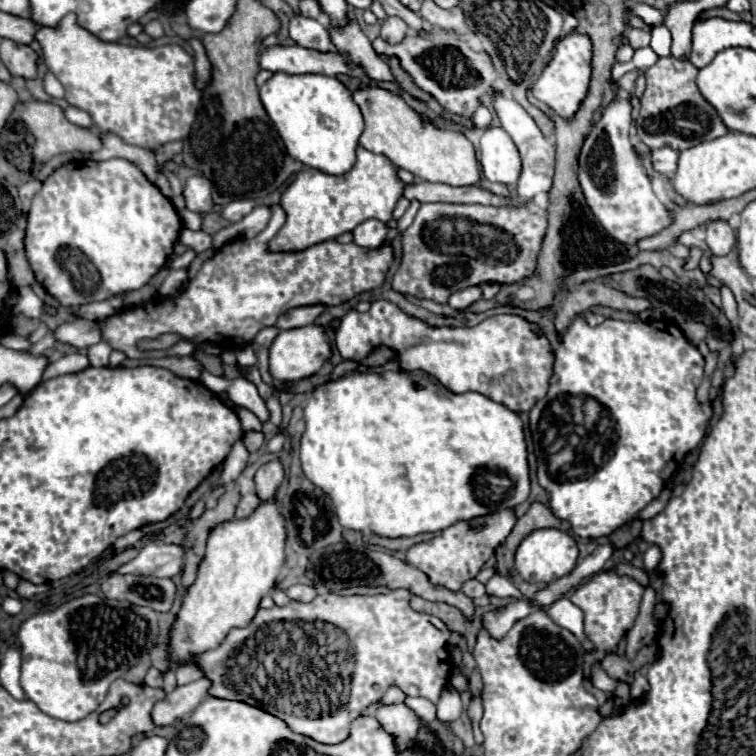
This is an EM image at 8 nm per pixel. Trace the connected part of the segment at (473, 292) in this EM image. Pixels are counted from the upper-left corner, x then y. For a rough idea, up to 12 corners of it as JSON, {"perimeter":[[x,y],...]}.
{"perimeter":[[466,287],[452,293],[448,305],[466,309],[482,297],[480,287]]}

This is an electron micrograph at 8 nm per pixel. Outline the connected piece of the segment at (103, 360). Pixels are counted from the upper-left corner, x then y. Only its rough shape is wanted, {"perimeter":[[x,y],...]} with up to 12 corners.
{"perimeter":[[100,341],[88,349],[92,367],[106,367],[112,349]]}

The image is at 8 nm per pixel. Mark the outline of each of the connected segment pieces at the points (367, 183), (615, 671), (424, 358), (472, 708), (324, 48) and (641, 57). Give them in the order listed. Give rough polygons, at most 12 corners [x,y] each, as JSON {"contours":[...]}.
{"contours":[[[358,147],[344,175],[302,169],[268,251],[304,251],[392,219],[404,183]],[[654,647],[634,661],[606,653],[602,667],[616,681],[634,681],[634,673],[654,661]],[[378,299],[336,331],[344,359],[376,345],[450,393],[530,411],[548,341],[516,315],[432,329]],[[472,697],[466,715],[470,717],[476,743],[482,745],[478,727],[482,715],[480,697]],[[292,17],[290,37],[306,49],[338,53],[326,25]],[[650,47],[634,53],[630,69],[648,69],[658,55]]]}

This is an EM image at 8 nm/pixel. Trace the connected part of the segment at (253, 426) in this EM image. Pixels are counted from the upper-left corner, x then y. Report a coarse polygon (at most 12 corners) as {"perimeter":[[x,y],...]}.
{"perimeter":[[238,409],[242,431],[262,431],[262,423],[248,409]]}

